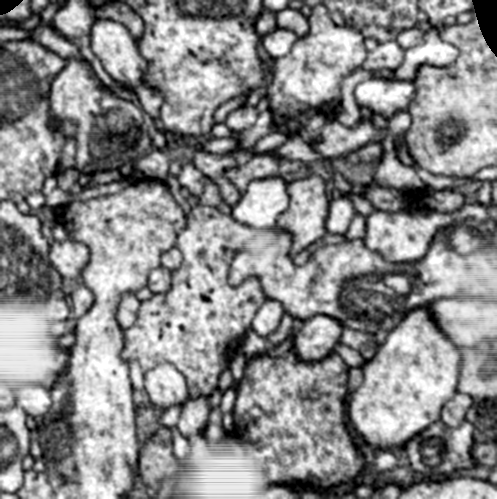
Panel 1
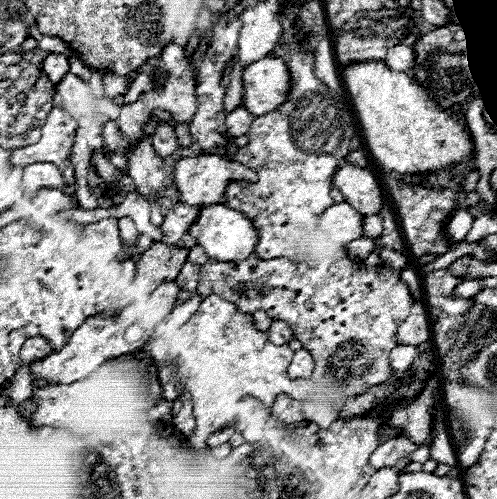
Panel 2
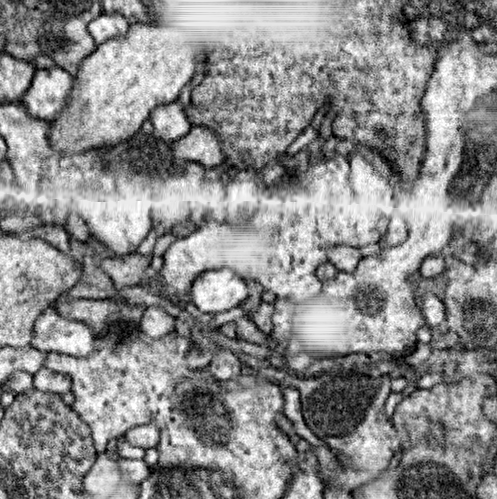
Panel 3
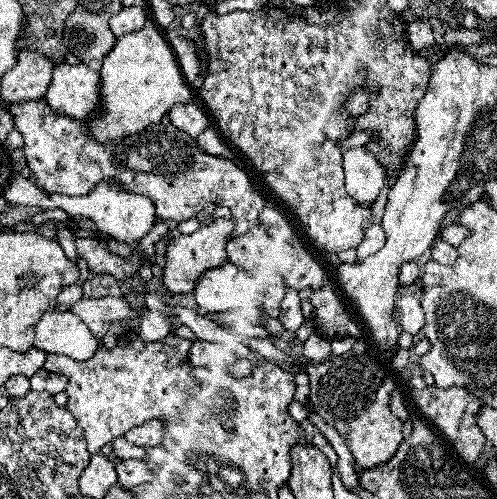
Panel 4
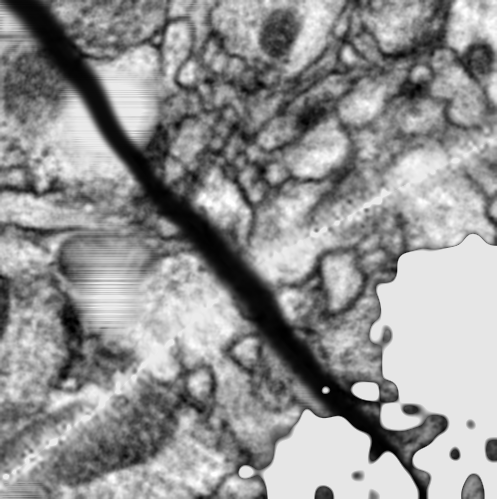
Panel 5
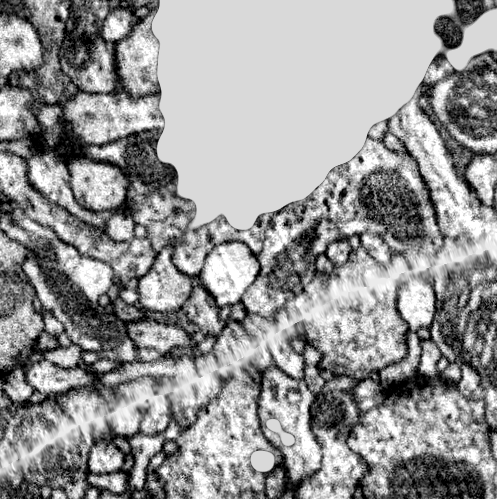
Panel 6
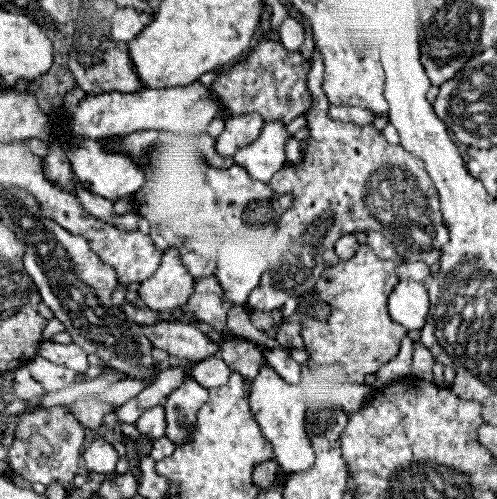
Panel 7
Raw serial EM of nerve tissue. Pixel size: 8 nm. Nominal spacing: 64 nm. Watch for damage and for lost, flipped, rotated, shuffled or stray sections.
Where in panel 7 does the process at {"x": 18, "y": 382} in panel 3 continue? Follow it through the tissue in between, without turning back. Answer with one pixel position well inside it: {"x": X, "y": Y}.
{"x": 25, "y": 387}

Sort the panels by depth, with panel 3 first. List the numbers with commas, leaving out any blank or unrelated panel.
3, 4, 1, 5, 2, 6, 7

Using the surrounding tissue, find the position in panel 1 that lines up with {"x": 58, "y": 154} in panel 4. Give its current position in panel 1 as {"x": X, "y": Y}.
{"x": 471, "y": 258}

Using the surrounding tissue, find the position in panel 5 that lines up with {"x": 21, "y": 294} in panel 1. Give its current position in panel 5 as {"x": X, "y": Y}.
{"x": 144, "y": 434}

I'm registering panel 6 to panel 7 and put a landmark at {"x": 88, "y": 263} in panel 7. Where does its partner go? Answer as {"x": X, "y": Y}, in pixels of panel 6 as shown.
{"x": 82, "y": 265}

